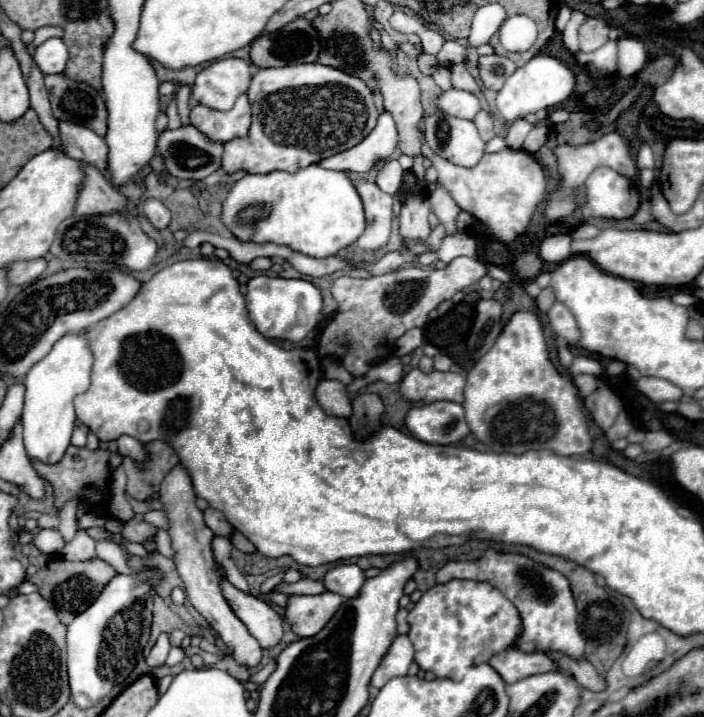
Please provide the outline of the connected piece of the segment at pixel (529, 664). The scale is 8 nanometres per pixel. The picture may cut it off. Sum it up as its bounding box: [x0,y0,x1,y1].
[489,649,559,683]

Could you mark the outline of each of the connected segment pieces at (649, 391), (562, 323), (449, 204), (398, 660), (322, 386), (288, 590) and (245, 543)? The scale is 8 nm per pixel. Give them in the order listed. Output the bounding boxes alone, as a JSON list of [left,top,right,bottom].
[[635,377,683,403],[547,303,579,347],[429,183,459,235],[371,635,413,687],[317,379,353,419],[273,578,327,595],[231,533,255,553]]

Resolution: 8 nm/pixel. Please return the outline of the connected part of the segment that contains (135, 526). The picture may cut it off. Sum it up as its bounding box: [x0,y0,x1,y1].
[123,521,157,543]

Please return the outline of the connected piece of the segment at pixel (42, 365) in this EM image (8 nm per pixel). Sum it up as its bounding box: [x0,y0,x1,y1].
[23,333,93,463]

